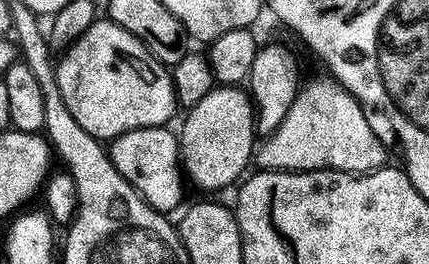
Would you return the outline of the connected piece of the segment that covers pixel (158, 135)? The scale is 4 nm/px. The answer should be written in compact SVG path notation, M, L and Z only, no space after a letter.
M151 127L131 131L111 140L110 154L114 169L152 208L161 213L173 213L184 199L186 176L179 158L168 159L168 127Z

